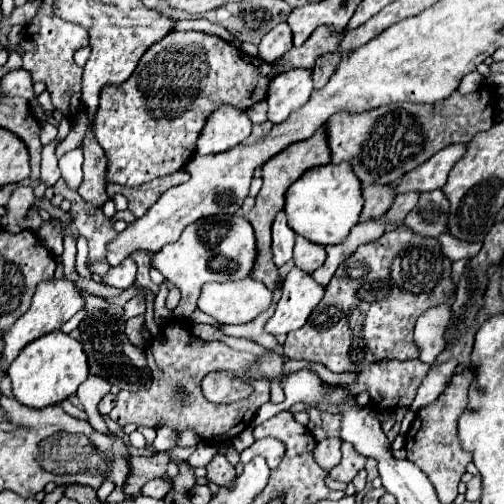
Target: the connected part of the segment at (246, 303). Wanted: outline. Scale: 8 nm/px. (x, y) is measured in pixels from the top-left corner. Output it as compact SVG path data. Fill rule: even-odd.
M243 278L223 284L203 284L197 306L219 324L245 324L267 310L271 300L273 294L265 284L255 282L253 278Z

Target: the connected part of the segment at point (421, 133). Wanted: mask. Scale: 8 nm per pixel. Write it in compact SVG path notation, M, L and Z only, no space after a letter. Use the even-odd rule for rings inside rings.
M453 92L453 96L449 96L447 100L441 100L437 104L399 102L399 104L387 104L387 106L381 106L381 108L373 108L373 110L361 112L361 114L347 114L347 112L335 114L325 124L331 162L333 164L349 162L363 188L367 188L371 184L397 184L397 180L403 174L421 166L431 156L435 156L439 150L451 146L451 144L463 144L465 140L469 140L477 132L489 130L495 124L493 104L495 104L495 100L485 98L481 92L473 92L473 94L467 94L467 96Z

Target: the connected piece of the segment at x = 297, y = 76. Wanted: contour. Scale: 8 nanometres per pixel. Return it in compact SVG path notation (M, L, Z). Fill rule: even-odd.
M297 68L293 72L285 72L277 76L271 82L269 90L269 110L267 110L267 120L273 124L283 122L293 110L301 108L313 92L313 82L311 82L311 70Z

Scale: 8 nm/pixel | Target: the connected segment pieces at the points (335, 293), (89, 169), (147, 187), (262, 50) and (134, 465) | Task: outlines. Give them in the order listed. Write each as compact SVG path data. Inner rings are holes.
M405 226L385 232L379 240L359 246L343 264L337 268L329 286L325 288L323 300L313 308L309 320L303 328L287 334L283 344L287 358L319 362L331 372L361 372L377 360L413 360L419 358L419 348L413 342L415 320L429 308L445 304L455 294L455 284L451 278L451 260L443 254L435 238L421 236ZM405 256L405 268L401 268L401 278L393 278L391 266L395 258Z
M93 128L87 130L81 148L85 162L83 162L83 182L79 184L77 192L85 202L101 208L111 198L105 192L105 152L101 152L97 144L93 144Z
M175 172L175 174L169 174L165 178L159 178L159 180L153 180L153 182L147 182L139 188L125 188L125 186L107 186L107 192L109 196L115 196L115 194L123 194L127 200L129 200L129 210L133 212L135 218L143 216L151 204L157 202L157 198L171 186L177 186L189 180L190 174L188 172Z
M279 24L277 28L273 28L269 34L265 34L259 42L259 52L257 56L265 62L275 62L279 60L289 48L293 46L291 42L291 32L287 24Z
M168 451L157 452L155 458L149 458L149 456L129 458L129 476L125 480L123 492L125 494L139 494L145 480L153 480L153 478L163 476L167 472L167 462L169 462Z

